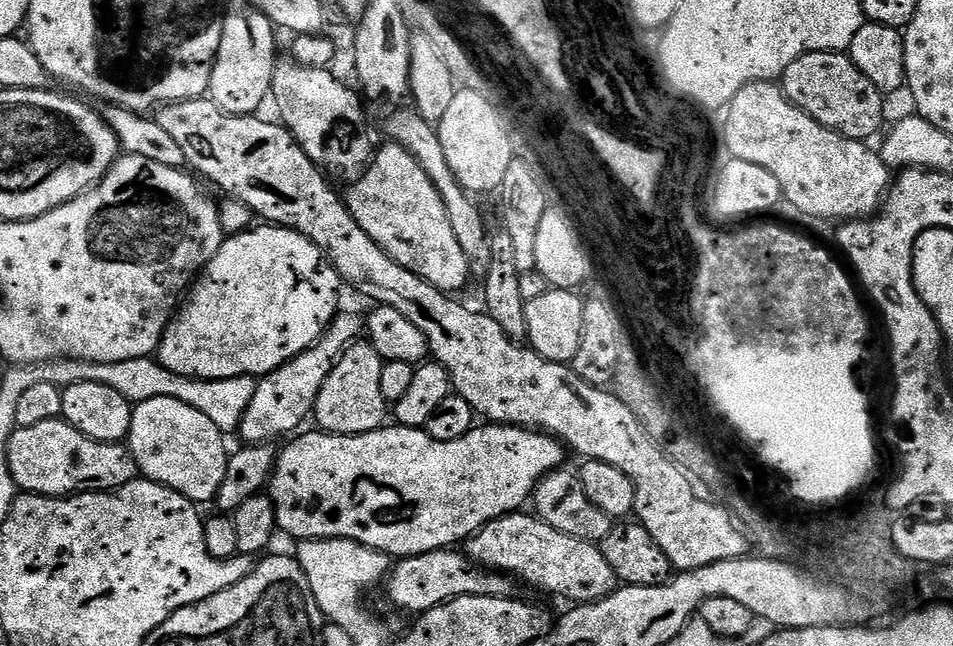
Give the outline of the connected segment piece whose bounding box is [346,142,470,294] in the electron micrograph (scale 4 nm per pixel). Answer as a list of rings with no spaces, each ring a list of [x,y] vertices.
[[[388,142],[385,145],[385,148],[383,145],[373,156],[364,177],[347,189],[346,203],[350,214],[354,222],[358,222],[358,226],[362,226],[362,230],[366,230],[366,234],[370,234],[370,238],[374,238],[374,242],[378,242],[378,246],[386,250],[390,258],[394,258],[394,262],[406,266],[406,270],[418,274],[418,278],[430,282],[430,286],[438,290],[449,294],[459,293],[459,288],[464,288],[468,284],[470,256],[458,242],[458,238],[454,238],[454,226],[450,226],[446,206],[434,182],[416,161],[415,156],[406,151],[401,144]]]

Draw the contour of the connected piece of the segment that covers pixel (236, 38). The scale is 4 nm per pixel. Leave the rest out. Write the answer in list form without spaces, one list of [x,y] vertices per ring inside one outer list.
[[[233,3],[224,13],[222,42],[212,66],[210,98],[222,109],[235,116],[259,113],[260,103],[269,99],[272,75],[278,63],[276,56],[277,29],[266,14],[252,7],[251,3]]]

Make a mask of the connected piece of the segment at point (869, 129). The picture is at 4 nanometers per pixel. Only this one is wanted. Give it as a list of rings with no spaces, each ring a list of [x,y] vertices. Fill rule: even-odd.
[[[811,52],[806,54],[802,58],[798,58],[794,62],[790,62],[790,66],[786,66],[782,77],[782,87],[784,90],[784,97],[786,97],[795,108],[801,108],[810,118],[814,118],[822,126],[826,126],[832,132],[837,132],[839,136],[845,136],[851,140],[858,140],[861,142],[871,141],[871,136],[879,130],[880,127],[883,129],[884,124],[884,100],[886,100],[885,93],[878,90],[878,86],[874,86],[874,82],[870,82],[870,78],[866,78],[866,74],[862,74],[862,70],[858,70],[856,63],[852,61],[851,55],[843,52]]]

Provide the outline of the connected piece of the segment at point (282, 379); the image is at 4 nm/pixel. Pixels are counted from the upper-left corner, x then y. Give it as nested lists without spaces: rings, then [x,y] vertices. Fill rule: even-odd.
[[[337,315],[332,325],[324,331],[324,336],[308,351],[294,357],[278,370],[263,377],[257,383],[254,398],[250,398],[250,406],[242,418],[238,429],[245,445],[267,444],[276,442],[279,436],[287,437],[295,433],[304,419],[313,415],[316,399],[322,390],[322,382],[334,370],[334,366],[344,355],[344,351],[352,344],[357,343],[362,336],[362,320],[356,316]],[[293,431],[293,432],[292,432]],[[287,432],[292,432],[288,433]]]

